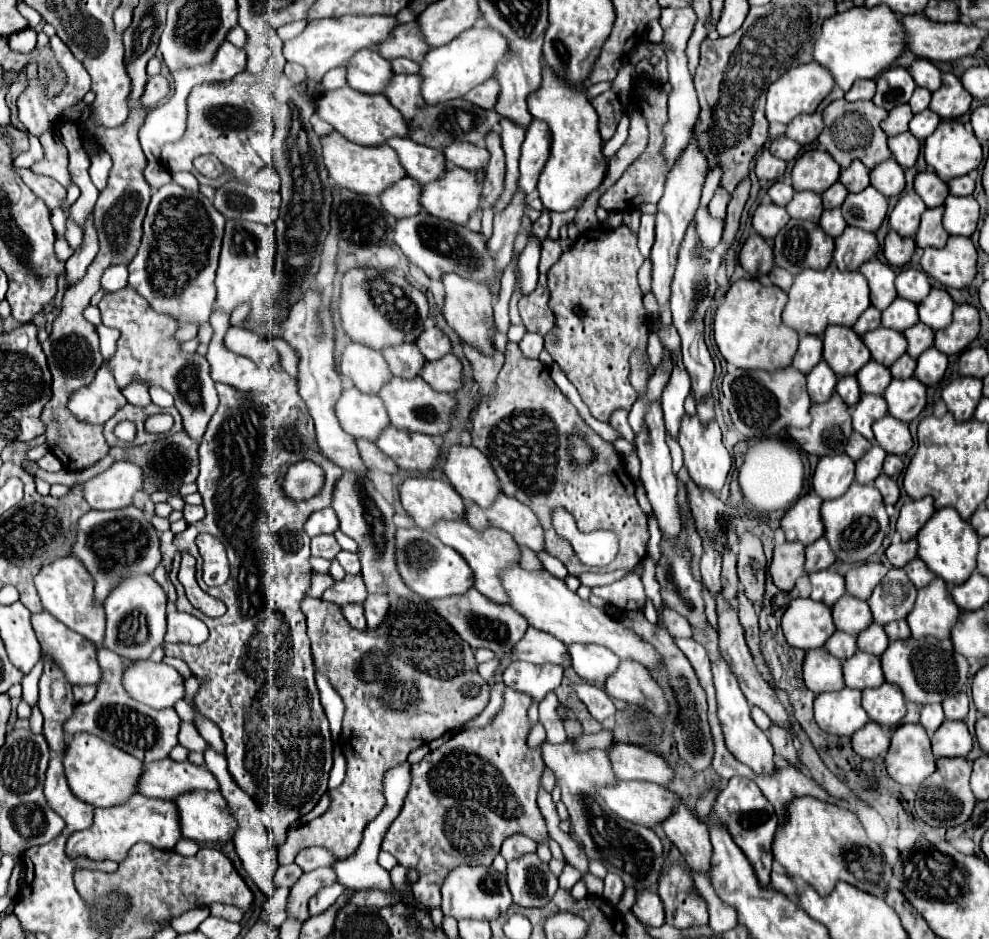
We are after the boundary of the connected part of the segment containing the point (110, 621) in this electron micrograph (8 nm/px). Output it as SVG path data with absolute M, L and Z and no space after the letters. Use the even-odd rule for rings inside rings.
M135 575L133 579L125 579L125 583L119 583L105 599L107 633L103 645L123 659L149 659L153 649L163 643L165 603L167 597L151 575Z

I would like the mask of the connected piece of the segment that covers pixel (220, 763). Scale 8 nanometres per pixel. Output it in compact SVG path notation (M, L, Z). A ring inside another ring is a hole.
M211 745L205 749L205 765L213 773L213 777L217 779L219 791L225 797L229 811L231 811L235 823L237 823L237 831L233 835L233 841L235 841L235 851L237 851L239 859L243 861L245 871L251 875L251 879L259 885L259 889L265 895L273 895L275 893L273 873L279 867L277 865L277 849L275 849L275 841L273 841L271 833L265 829L265 825L259 819L257 803L253 803L253 799L249 799L249 795L245 795L245 791L241 791L241 787L237 787L237 783L233 783L233 777L227 771L227 757L223 753L215 751Z

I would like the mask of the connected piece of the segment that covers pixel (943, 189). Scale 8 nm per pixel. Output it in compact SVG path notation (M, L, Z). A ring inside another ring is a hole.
M921 171L915 177L915 191L925 201L927 207L939 207L943 205L945 197L949 195L949 187L945 181L937 177L935 171Z

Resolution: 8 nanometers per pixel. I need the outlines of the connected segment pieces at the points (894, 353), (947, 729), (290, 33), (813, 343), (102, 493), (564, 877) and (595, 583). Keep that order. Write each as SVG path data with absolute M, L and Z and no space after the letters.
M877 327L869 333L863 335L865 345L871 351L871 357L885 367L891 367L897 357L901 357L907 349L907 339L903 333L887 329L887 327Z
M943 721L943 725L931 737L931 743L937 757L967 757L973 739L965 721Z
M295 21L295 23L283 25L283 27L279 27L279 37L281 37L283 41L287 41L287 39L291 39L291 37L297 37L297 35L305 29L305 25L307 25L307 21Z
M803 335L799 341L799 349L793 357L793 367L797 367L801 373L809 373L823 355L823 341L819 335Z
M117 461L107 471L83 483L83 499L91 509L121 509L133 503L133 495L141 489L141 469L129 461Z
M565 867L563 873L559 875L559 887L569 891L569 889L579 881L579 879L581 879L581 875L579 875L577 869L573 869L573 867Z
M617 571L617 573L594 573L585 572L578 576L579 581L582 585L590 588L604 586L613 583L623 577L625 573Z

